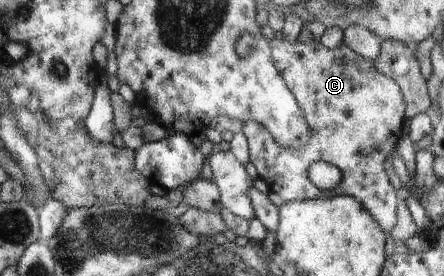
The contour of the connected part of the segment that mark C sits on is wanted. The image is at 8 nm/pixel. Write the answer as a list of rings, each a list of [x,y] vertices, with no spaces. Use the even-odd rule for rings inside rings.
[[[274,37],[272,56],[287,87],[303,109],[311,140],[306,147],[292,150],[281,148],[272,137],[272,144],[276,144],[280,152],[288,152],[286,158],[272,158],[276,152],[268,148],[268,136],[260,136],[264,148],[258,148],[258,128],[264,128],[264,125],[257,121],[245,122],[242,133],[248,142],[249,161],[256,167],[259,178],[285,203],[336,195],[352,196],[378,222],[379,228],[390,234],[396,226],[398,202],[384,172],[384,158],[402,137],[405,101],[399,83],[384,76],[372,60],[364,60],[344,41],[336,48],[326,48],[321,41],[306,44]],[[320,161],[333,164],[342,171],[340,184],[331,191],[316,188],[308,176],[310,164]]]

